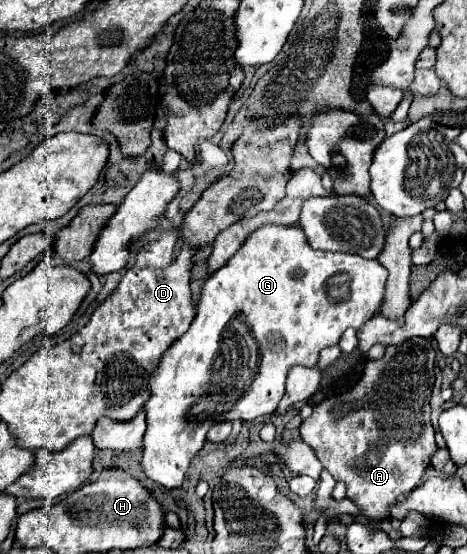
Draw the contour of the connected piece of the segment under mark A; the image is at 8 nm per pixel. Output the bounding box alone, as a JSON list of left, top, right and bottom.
[300,337,438,521]

